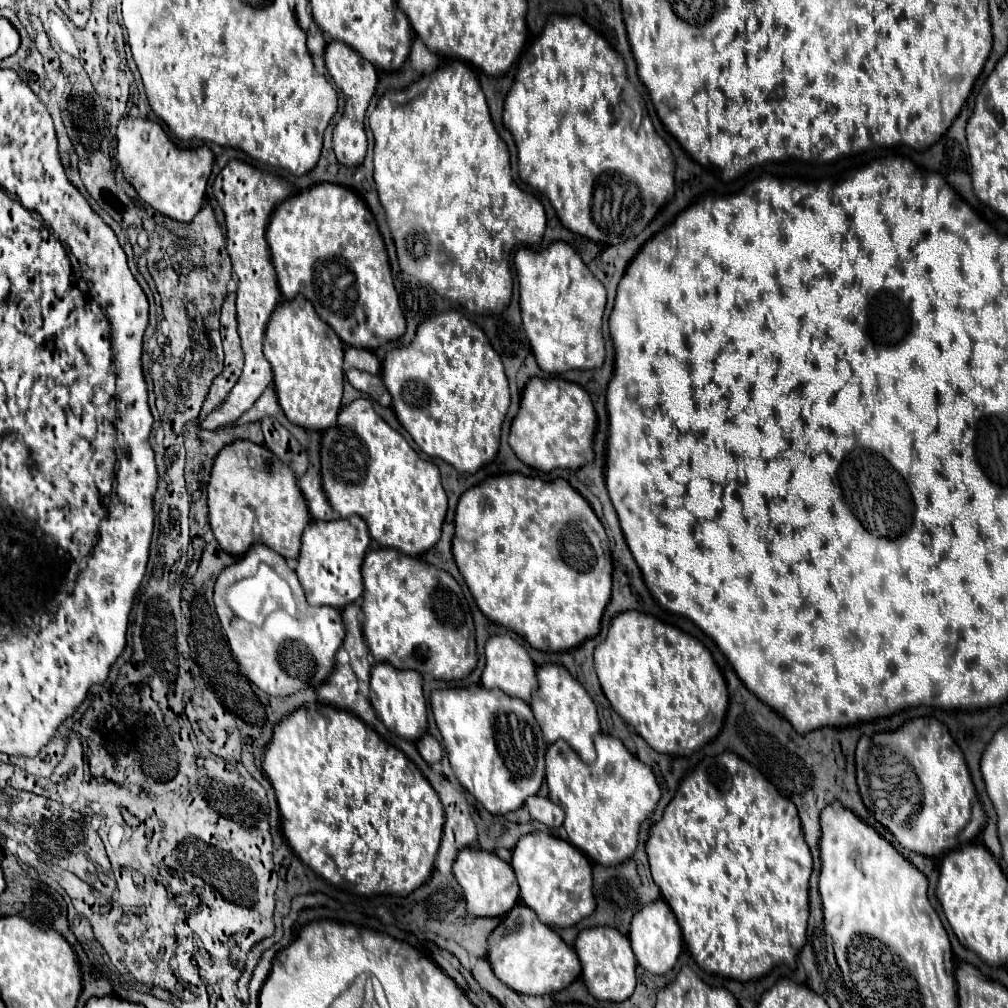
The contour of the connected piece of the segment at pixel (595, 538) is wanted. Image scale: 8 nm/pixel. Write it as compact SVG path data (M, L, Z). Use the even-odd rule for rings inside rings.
M509 473L489 477L461 493L455 511L453 555L483 615L513 629L533 649L567 651L599 633L603 611L611 599L609 539L591 505L565 479L545 483L539 477Z

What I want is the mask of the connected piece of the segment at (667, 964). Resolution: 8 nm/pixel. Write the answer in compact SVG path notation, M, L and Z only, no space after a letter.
M663 899L649 903L647 907L643 907L643 911L639 911L639 915L635 915L635 919L631 921L629 941L631 941L633 953L637 957L637 963L653 975L663 975L663 973L671 971L673 965L677 963L677 957L683 947L681 927L679 927L671 907L667 907L667 903Z

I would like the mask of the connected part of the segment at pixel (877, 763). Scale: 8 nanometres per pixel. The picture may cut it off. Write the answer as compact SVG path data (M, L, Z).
M919 717L905 723L891 733L877 733L873 737L861 737L857 745L857 785L865 807L873 817L885 825L895 839L909 851L925 857L941 857L955 845L963 845L977 837L987 825L987 813L977 797L971 781L965 757L959 745L953 741L949 729L935 717Z

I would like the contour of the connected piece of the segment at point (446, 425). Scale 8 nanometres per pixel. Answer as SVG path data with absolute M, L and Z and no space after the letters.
M447 311L423 321L411 345L387 353L381 377L393 397L393 411L399 423L409 431L423 453L439 457L463 473L475 473L481 465L495 459L501 425L509 409L509 385L499 355L491 343L487 343L483 331L463 313Z

